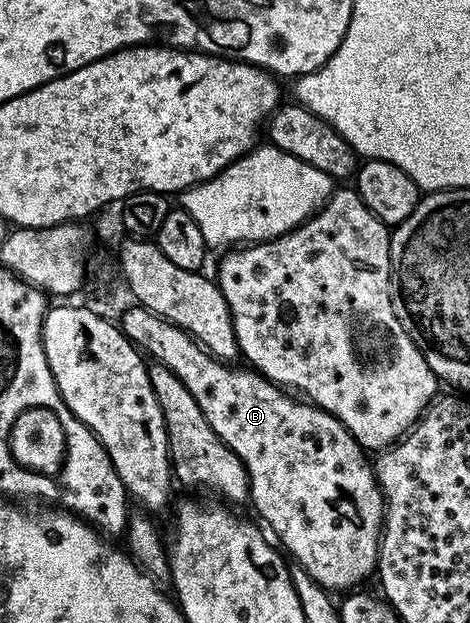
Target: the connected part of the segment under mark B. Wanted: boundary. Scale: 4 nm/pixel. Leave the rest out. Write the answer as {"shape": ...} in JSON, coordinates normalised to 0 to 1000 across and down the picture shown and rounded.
{"shape":[[[277,490],[253,506],[253,523],[268,543],[289,552],[319,578],[355,586],[355,592],[364,592],[364,599],[372,599],[372,605],[381,605],[381,612],[389,612],[389,618],[398,618],[398,624],[406,624],[406,637],[415,637],[415,644],[423,644],[423,657],[432,657],[432,669],[440,676],[449,676],[449,689],[457,689],[457,695],[466,695],[466,701],[474,701],[479,713],[517,740],[517,746],[530,761],[534,807],[547,812],[549,823],[564,831],[566,841],[562,839],[562,844],[574,854],[581,851],[598,864],[600,873],[596,872],[596,876],[617,892],[623,889],[632,896],[630,902],[647,910],[649,918],[677,939],[689,942],[694,949],[702,952],[715,952],[715,949],[743,952],[766,944],[760,941],[783,923],[791,925],[802,915],[802,889],[811,884],[811,854],[819,838],[819,798],[811,791],[809,778],[802,777],[802,759],[796,745],[787,738],[785,743],[777,738],[781,735],[779,726],[755,708],[751,697],[713,668],[689,660],[685,653],[672,653],[668,647],[660,647],[647,639],[626,637],[613,626],[591,621],[589,616],[579,615],[574,608],[564,607],[545,594],[523,592],[519,587],[513,587],[513,591],[496,589],[504,586],[481,586],[472,578],[445,568],[396,531],[381,528],[370,518],[360,518],[353,512],[340,512],[328,499],[317,499],[298,490]]]}

